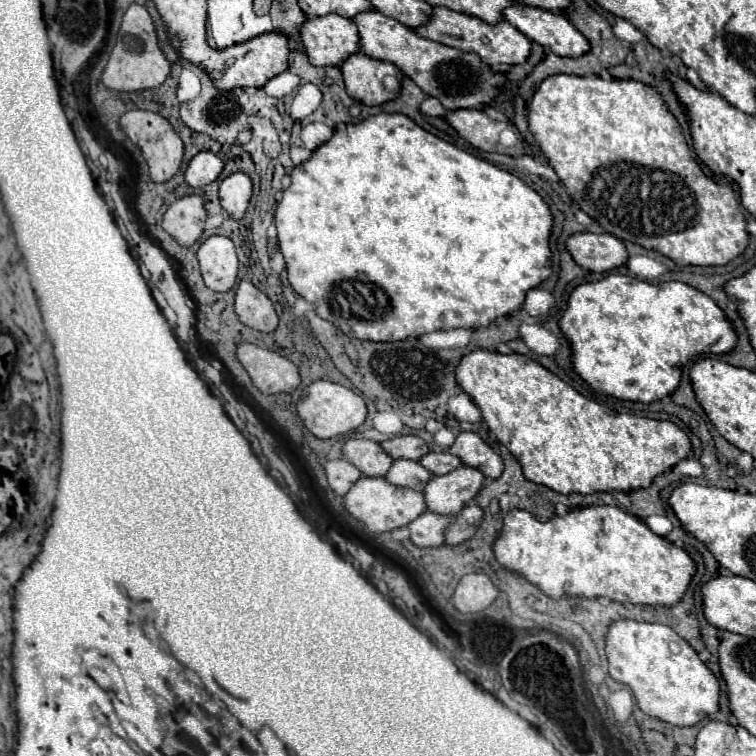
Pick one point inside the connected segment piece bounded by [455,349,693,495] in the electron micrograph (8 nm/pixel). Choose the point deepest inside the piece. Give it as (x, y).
(563, 440)

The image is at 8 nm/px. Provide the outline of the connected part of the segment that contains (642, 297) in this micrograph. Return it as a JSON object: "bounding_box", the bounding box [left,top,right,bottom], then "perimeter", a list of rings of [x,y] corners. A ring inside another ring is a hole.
{"bounding_box":[559,275,737,403],"perimeter":[[[607,275],[597,283],[577,285],[569,297],[559,325],[571,343],[575,371],[595,391],[639,403],[653,403],[673,395],[681,383],[681,367],[690,359],[703,354],[733,353],[737,347],[735,327],[717,307],[717,303],[699,289],[679,281],[647,283],[627,275]]]}

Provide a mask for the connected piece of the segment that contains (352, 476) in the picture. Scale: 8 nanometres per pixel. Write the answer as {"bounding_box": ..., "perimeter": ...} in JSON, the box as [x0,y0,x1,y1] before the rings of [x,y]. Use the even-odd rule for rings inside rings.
{"bounding_box":[325,459,363,495],"perimeter":[[[335,459],[335,461],[327,461],[325,463],[325,471],[327,471],[327,481],[329,487],[337,493],[337,495],[345,495],[361,477],[363,473],[347,463],[347,459]]]}

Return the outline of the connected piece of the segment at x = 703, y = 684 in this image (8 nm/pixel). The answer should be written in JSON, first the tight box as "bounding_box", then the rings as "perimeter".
{"bounding_box":[607,619,721,727],"perimeter":[[[625,619],[615,621],[607,633],[607,659],[609,659],[611,677],[615,681],[629,685],[639,703],[639,709],[655,719],[661,719],[669,725],[689,727],[689,725],[701,723],[703,719],[719,711],[719,695],[721,695],[719,679],[699,659],[697,651],[667,625],[637,623],[637,621],[625,621]]]}

